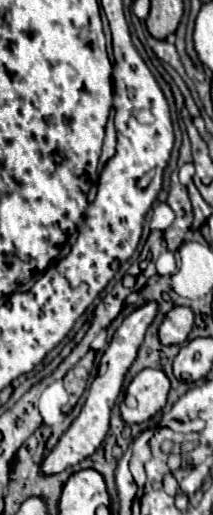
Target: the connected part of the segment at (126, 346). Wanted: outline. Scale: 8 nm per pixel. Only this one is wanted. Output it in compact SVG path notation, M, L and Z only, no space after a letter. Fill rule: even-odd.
M146 302L144 306L136 308L130 316L124 318L124 322L120 324L120 328L114 332L112 336L112 342L108 346L108 350L104 352L102 360L100 360L100 366L98 366L98 374L94 378L94 382L90 384L90 390L88 390L88 398L80 410L80 416L72 422L72 426L62 434L60 442L56 444L56 448L52 450L52 454L48 454L48 458L42 462L42 470L44 474L56 474L56 472L62 472L64 468L68 466L74 466L78 464L80 460L92 456L100 444L104 442L104 436L108 432L108 426L110 426L110 412L112 412L112 406L116 404L116 398L120 394L120 388L122 388L122 382L124 382L124 376L128 372L128 368L132 366L132 362L136 360L136 354L138 354L138 348L144 340L144 334L146 334L146 328L152 324L154 316L158 312L158 304L156 302Z

